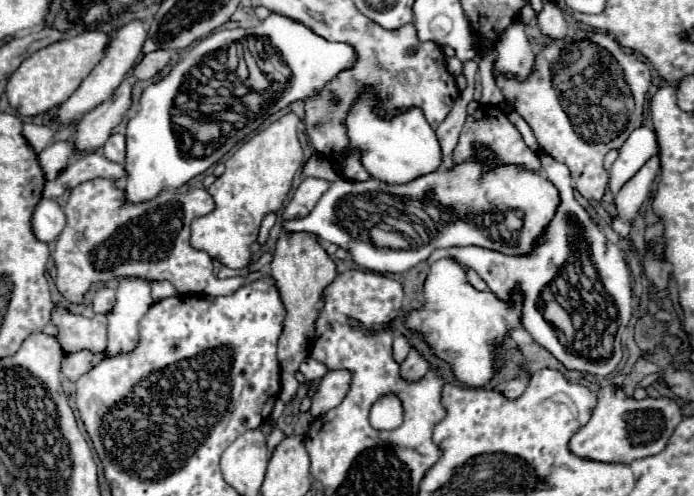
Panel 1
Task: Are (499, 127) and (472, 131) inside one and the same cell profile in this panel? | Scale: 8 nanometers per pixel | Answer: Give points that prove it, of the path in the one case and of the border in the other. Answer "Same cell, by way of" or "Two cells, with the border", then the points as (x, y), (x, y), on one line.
Same cell, by way of (485, 126)

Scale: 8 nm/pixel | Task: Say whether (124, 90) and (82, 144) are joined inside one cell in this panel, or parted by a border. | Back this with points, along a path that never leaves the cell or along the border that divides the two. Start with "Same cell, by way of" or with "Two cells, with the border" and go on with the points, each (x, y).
Same cell, by way of (94, 136)

